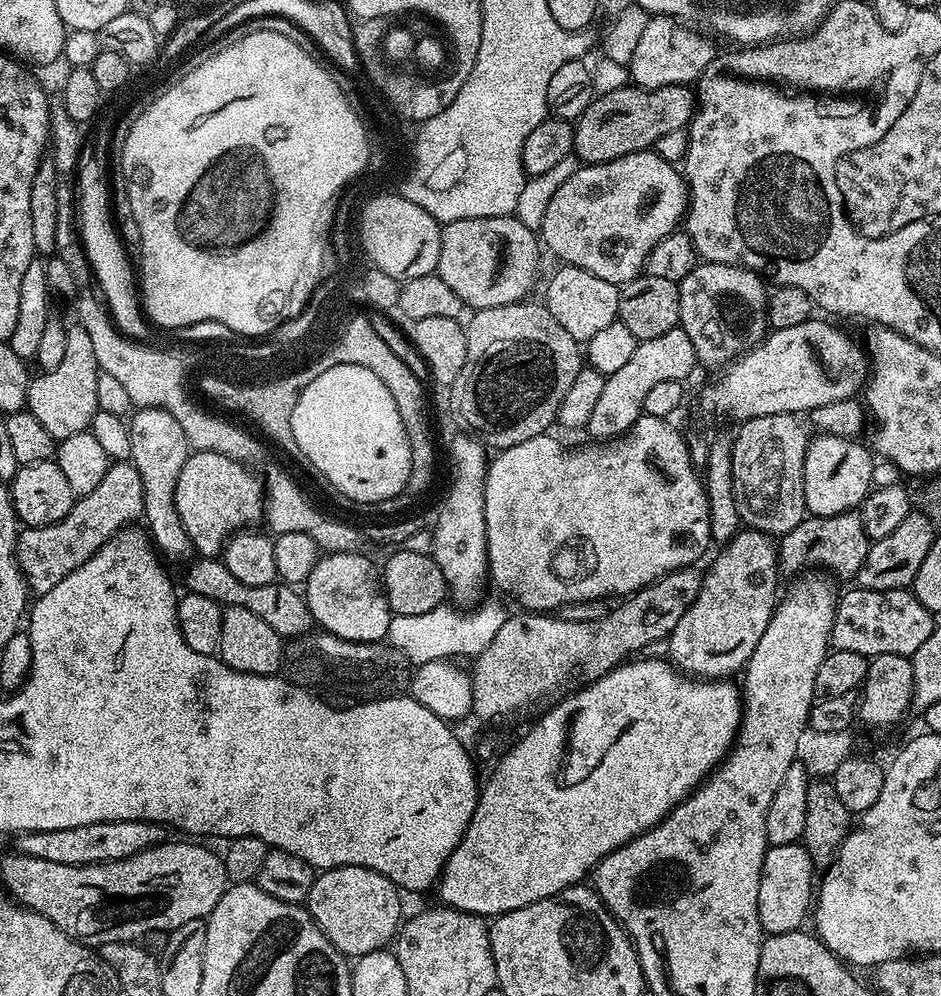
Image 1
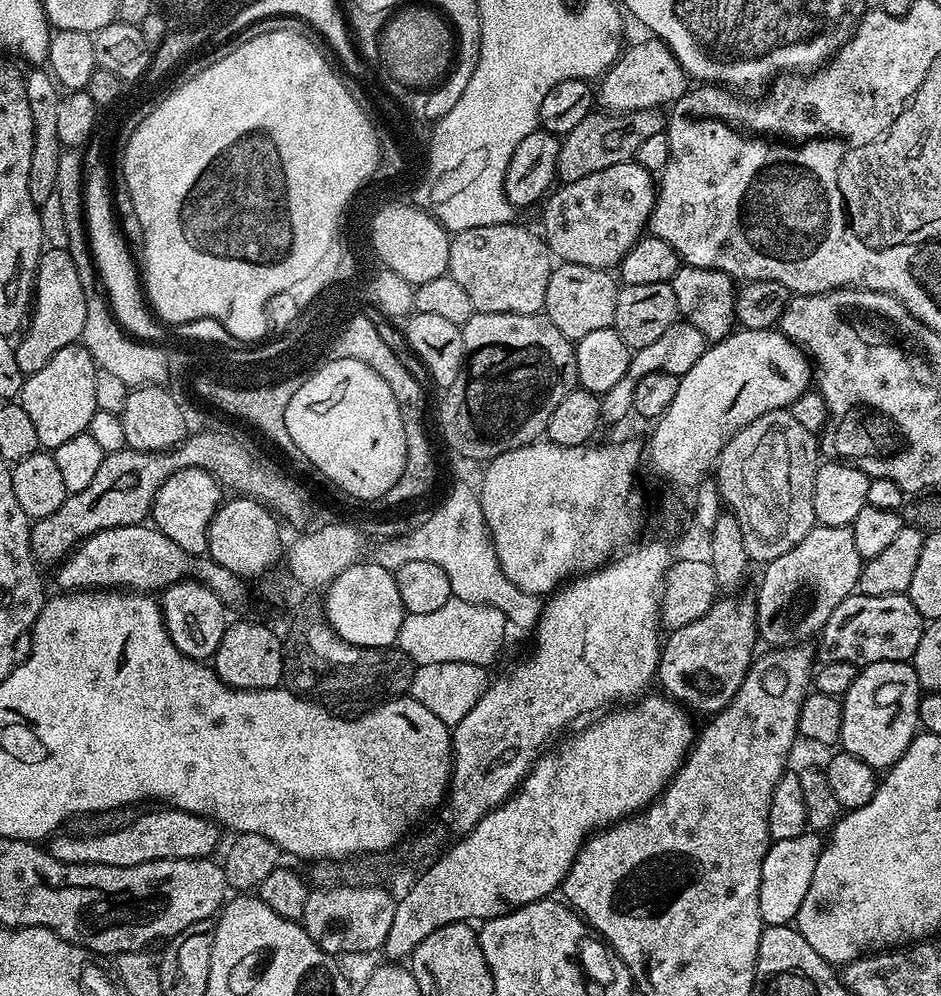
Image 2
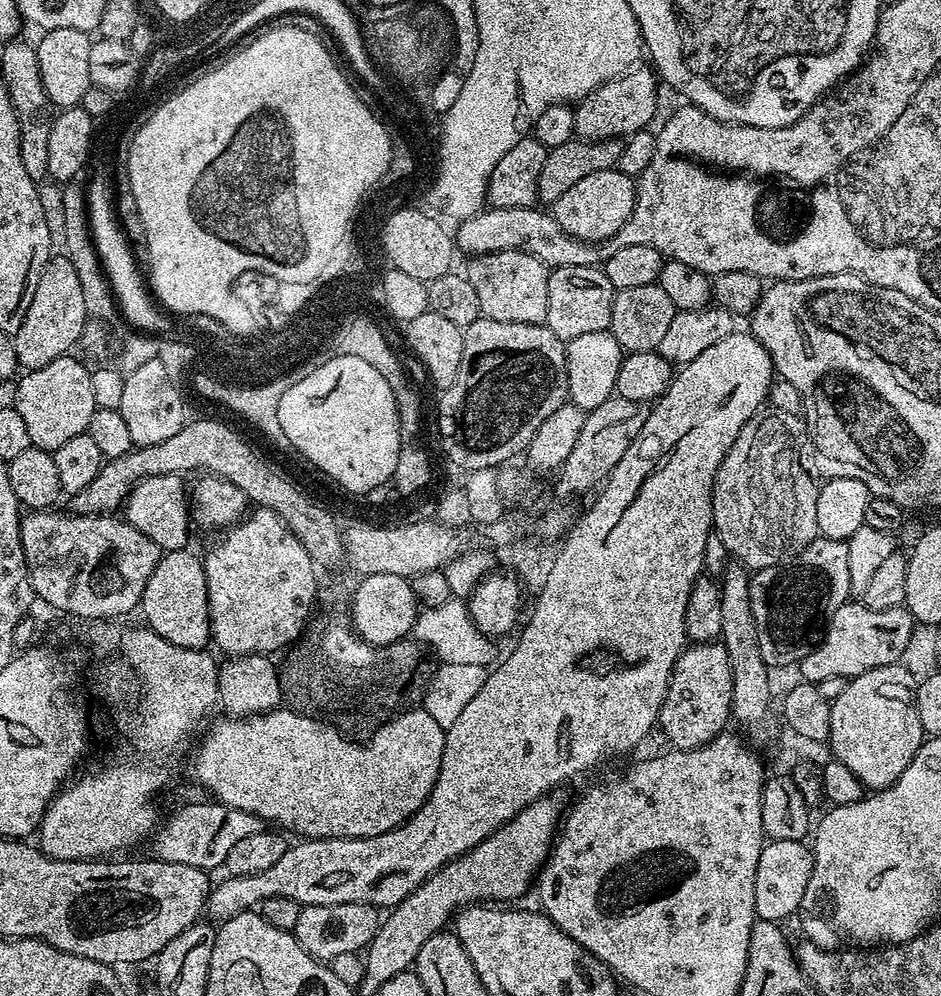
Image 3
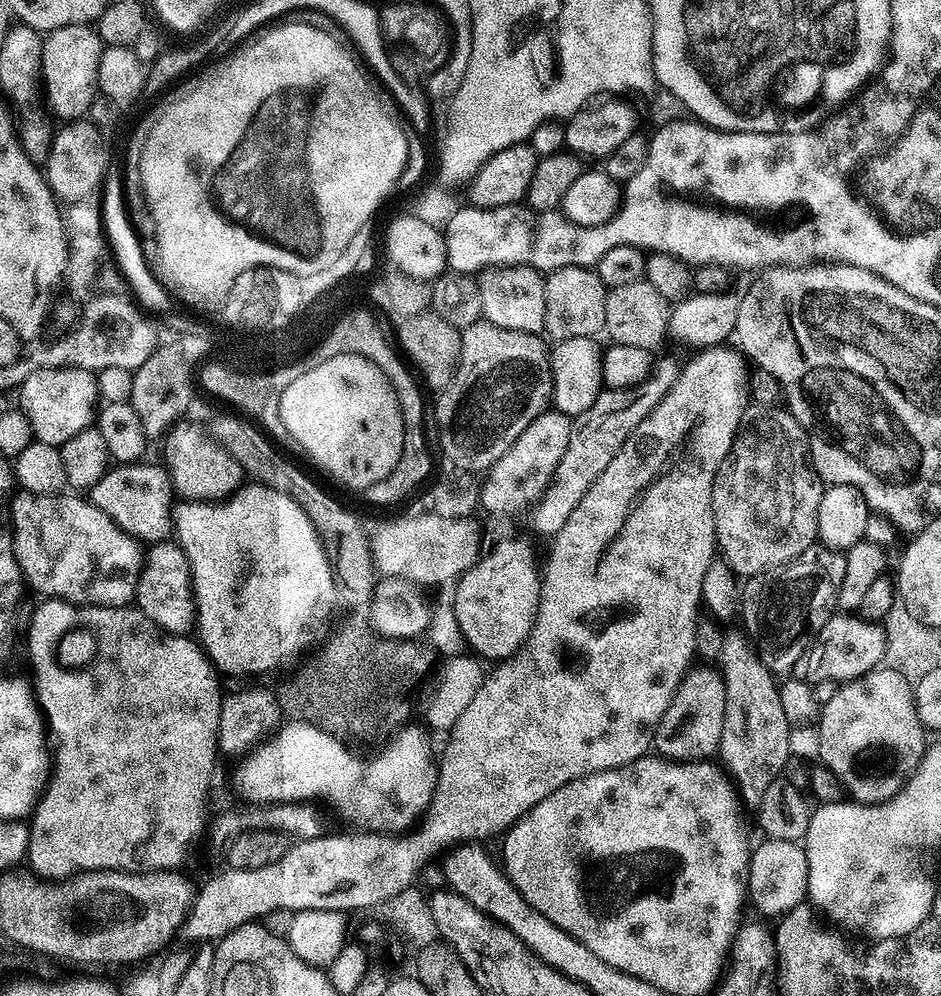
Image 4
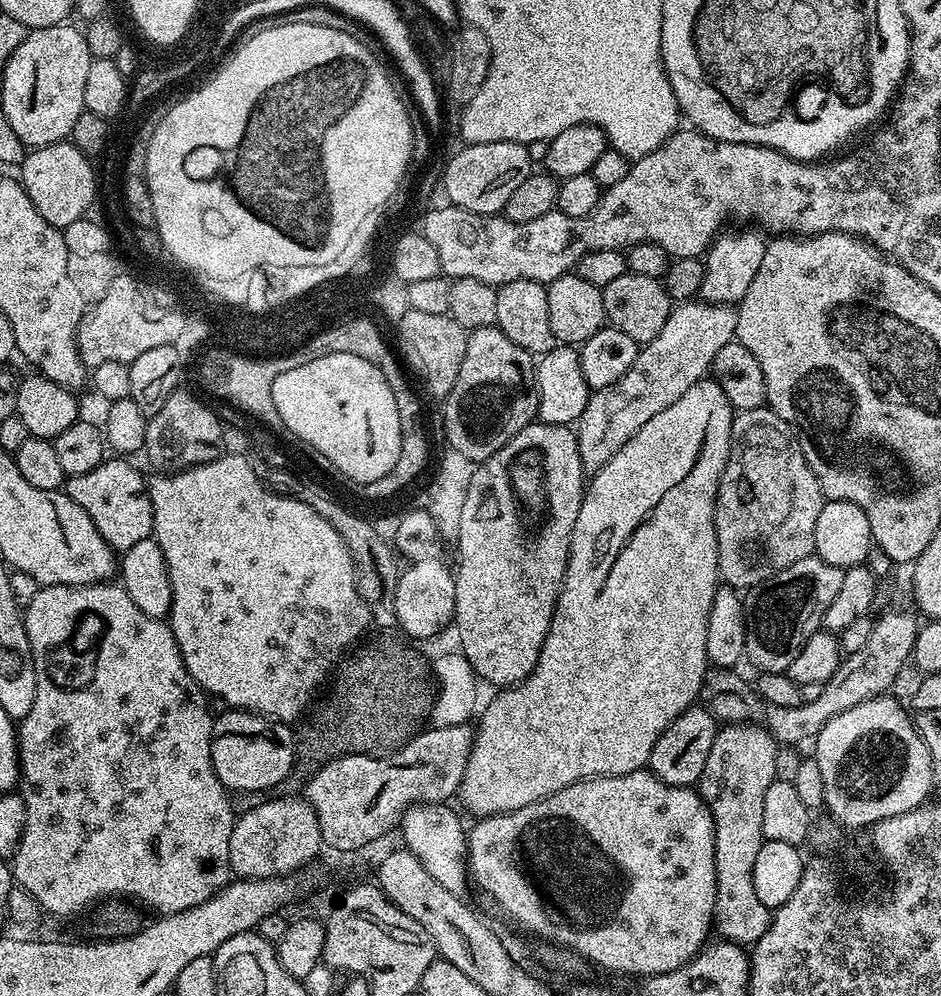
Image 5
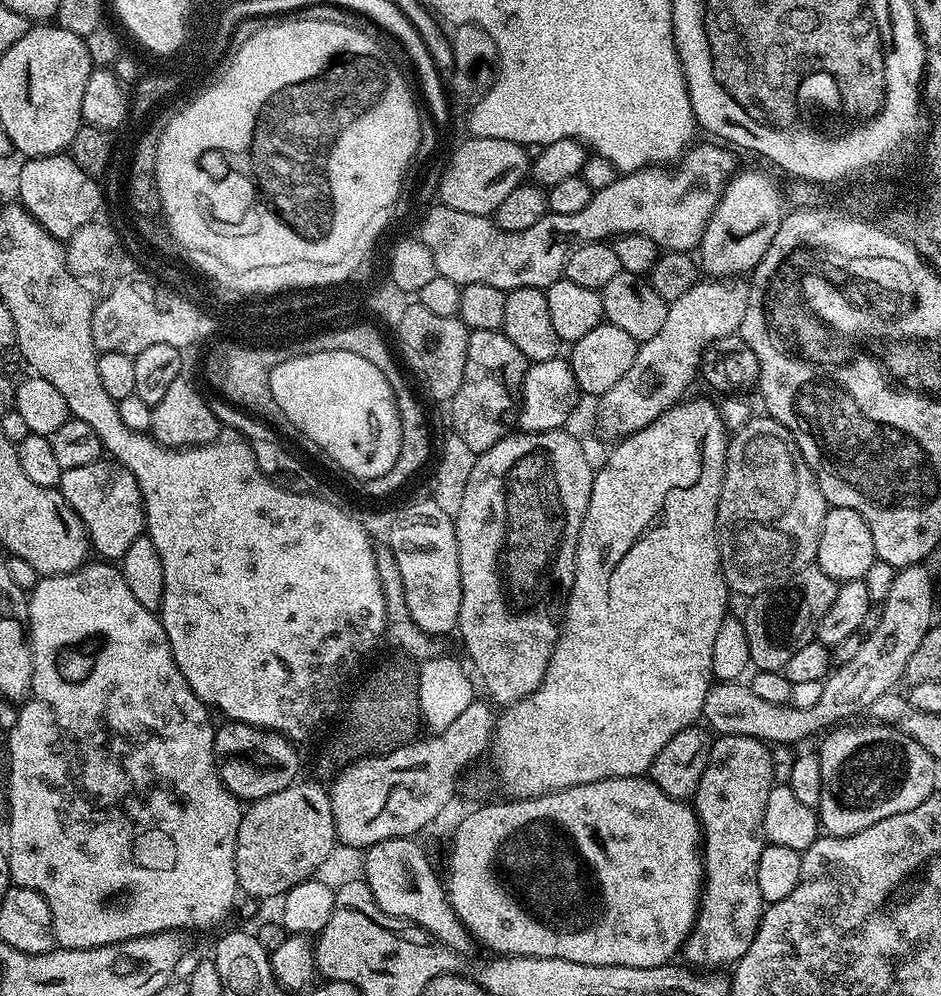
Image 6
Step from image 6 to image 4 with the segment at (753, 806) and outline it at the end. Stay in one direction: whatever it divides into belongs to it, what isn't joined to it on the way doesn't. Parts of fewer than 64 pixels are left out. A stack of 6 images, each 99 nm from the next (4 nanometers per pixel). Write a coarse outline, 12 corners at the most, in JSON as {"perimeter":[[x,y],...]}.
{"perimeter":[[723,635],[718,760],[758,806],[792,755],[777,677]]}

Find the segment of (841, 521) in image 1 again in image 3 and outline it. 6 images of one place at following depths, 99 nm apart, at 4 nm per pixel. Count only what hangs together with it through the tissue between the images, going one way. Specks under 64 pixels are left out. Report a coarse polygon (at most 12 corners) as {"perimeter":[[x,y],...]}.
{"perimeter":[[819,535],[755,569],[762,662],[799,665],[852,595],[848,546]]}

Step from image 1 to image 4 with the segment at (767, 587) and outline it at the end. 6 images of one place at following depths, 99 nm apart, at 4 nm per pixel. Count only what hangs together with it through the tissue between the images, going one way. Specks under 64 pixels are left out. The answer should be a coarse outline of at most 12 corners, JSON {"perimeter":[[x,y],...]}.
{"perimeter":[[685,676],[654,725],[655,755],[678,764],[720,751],[724,680]]}

